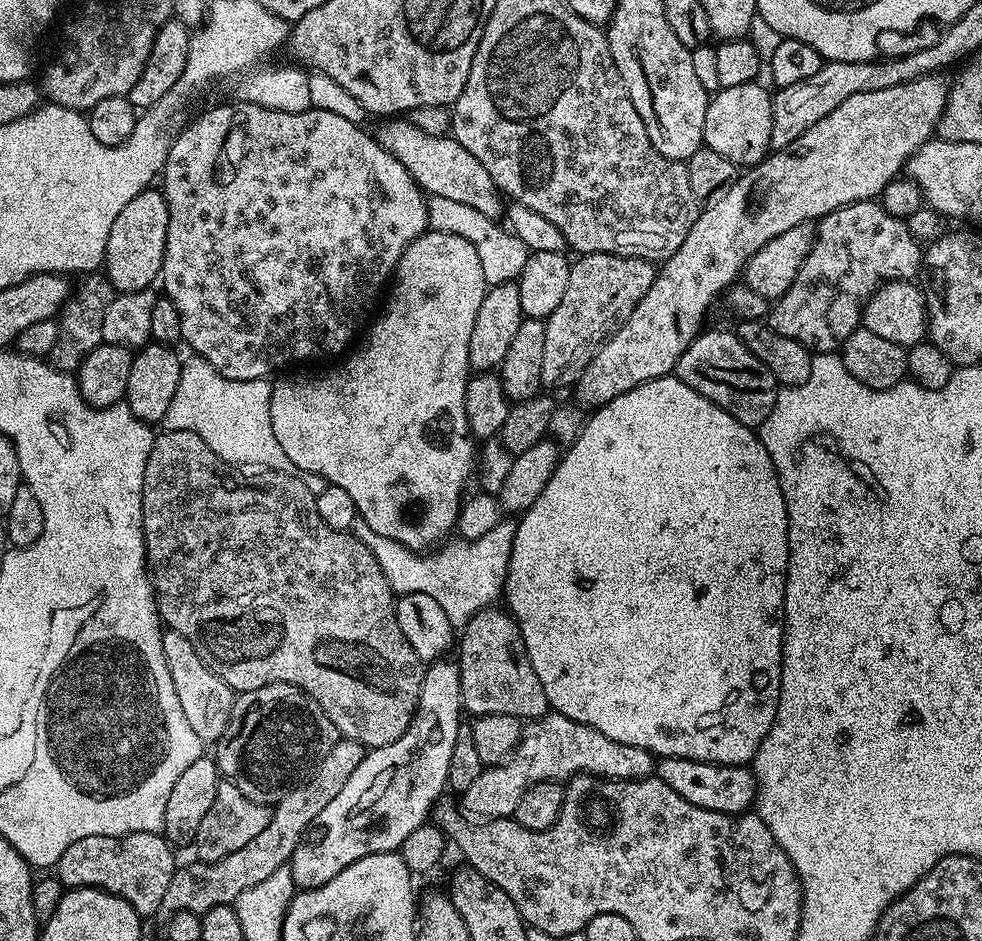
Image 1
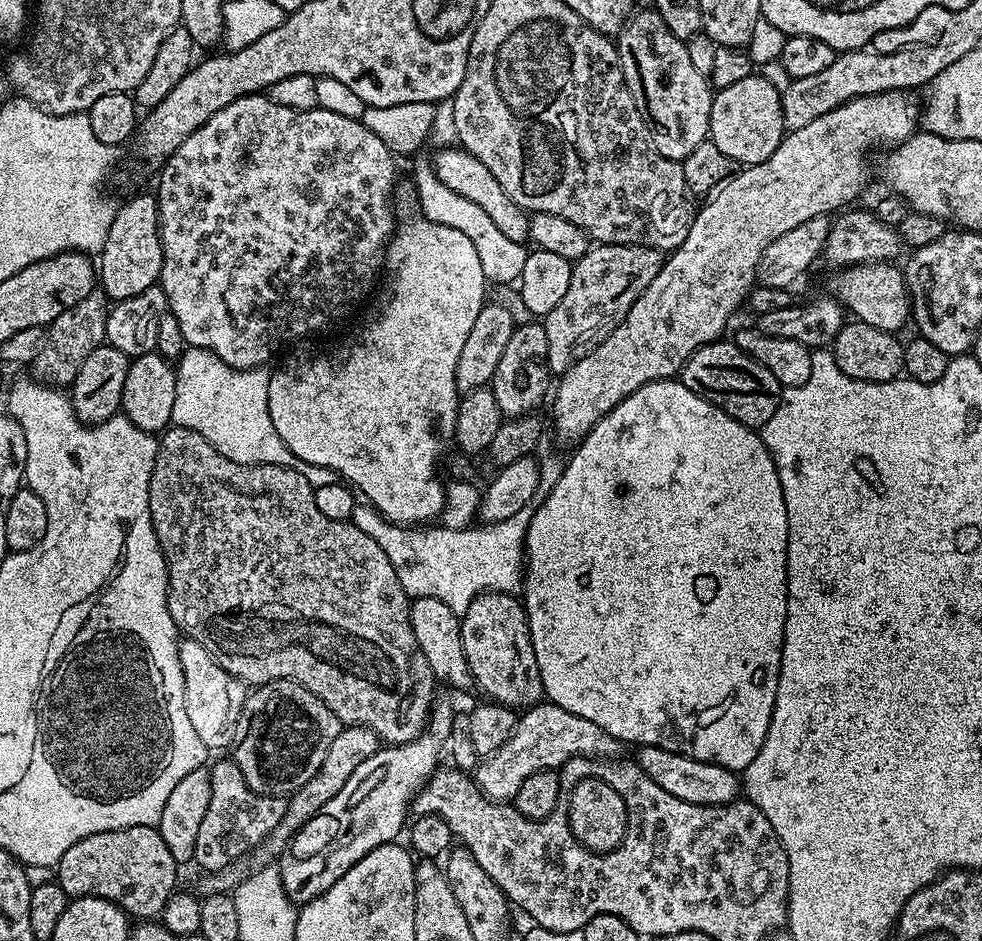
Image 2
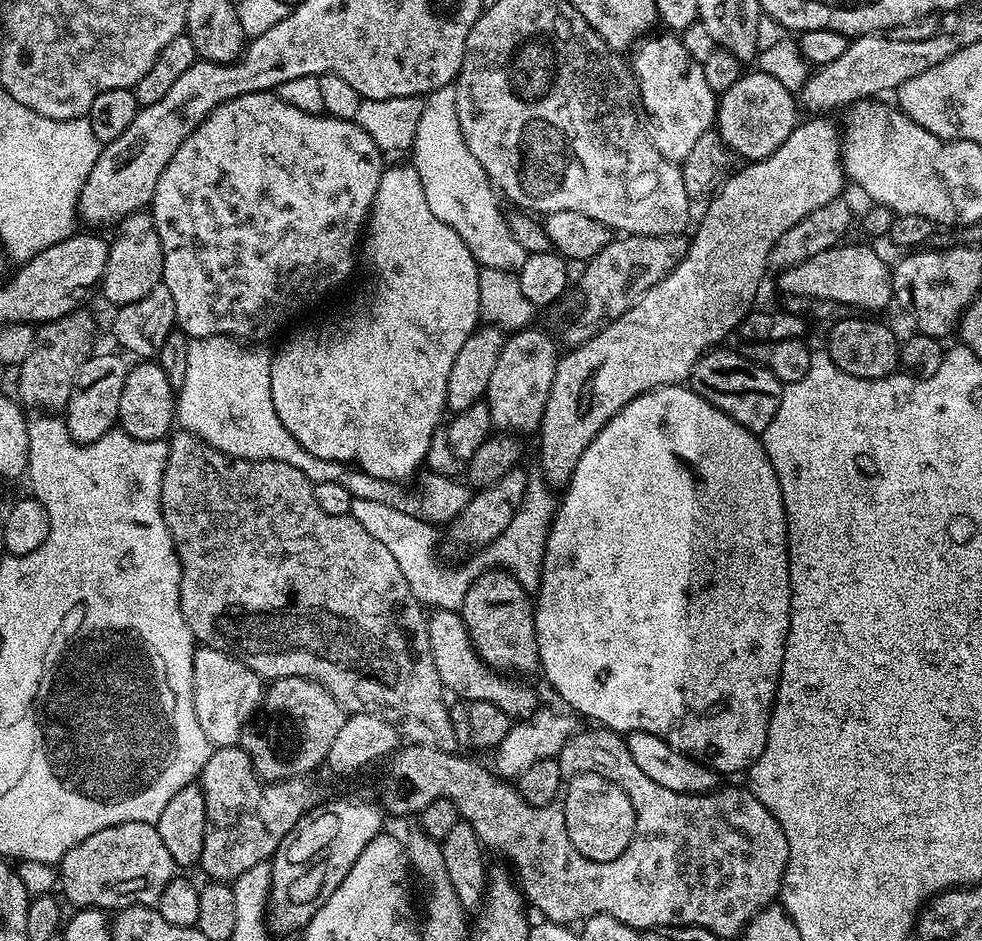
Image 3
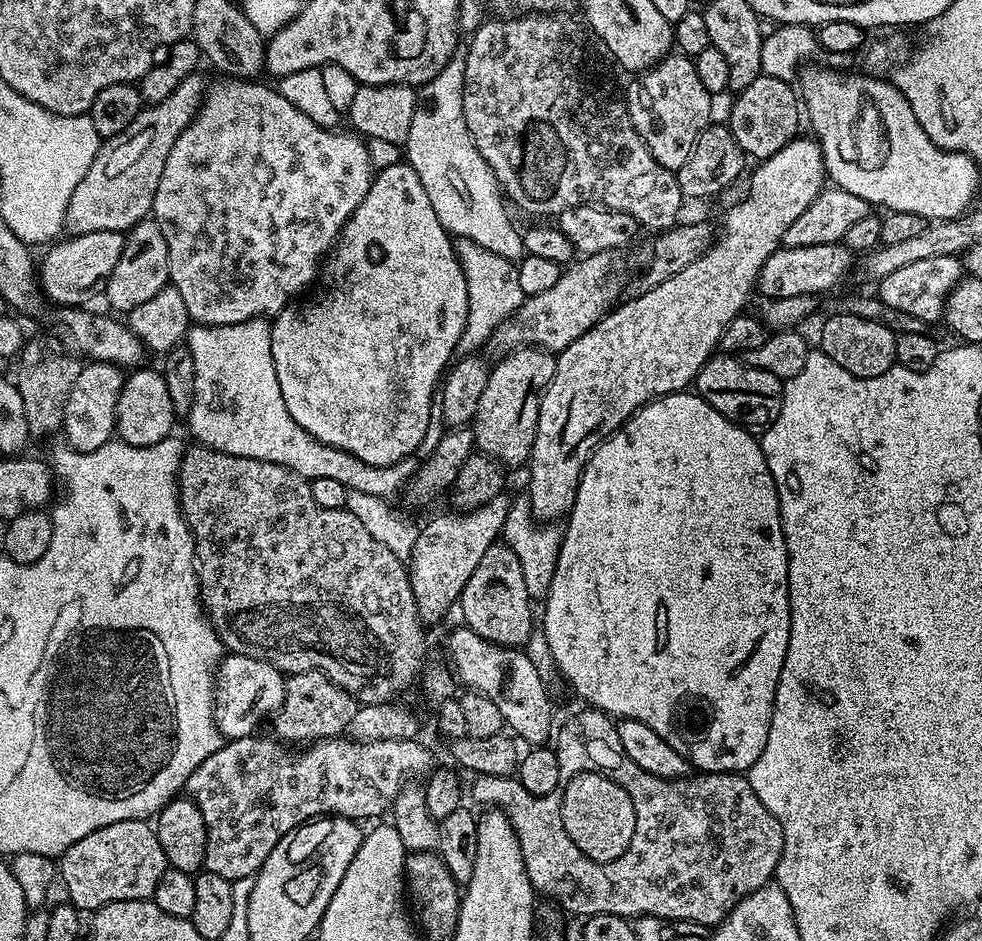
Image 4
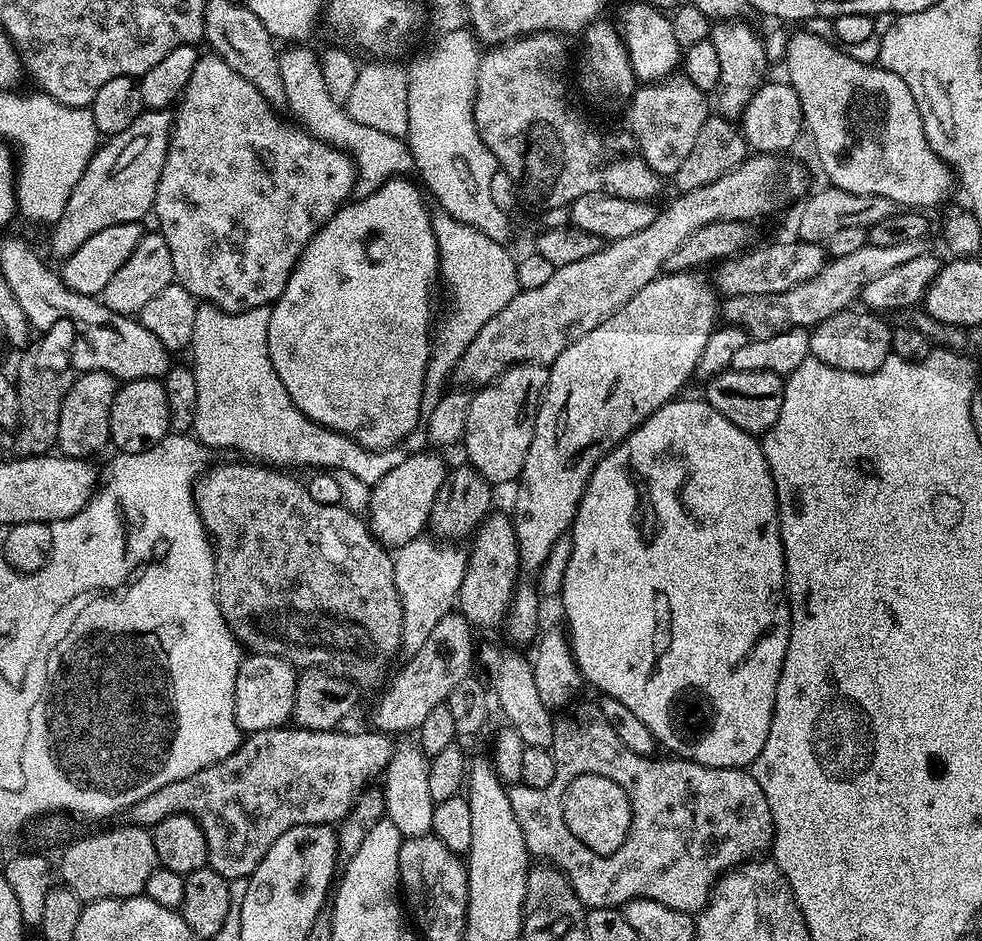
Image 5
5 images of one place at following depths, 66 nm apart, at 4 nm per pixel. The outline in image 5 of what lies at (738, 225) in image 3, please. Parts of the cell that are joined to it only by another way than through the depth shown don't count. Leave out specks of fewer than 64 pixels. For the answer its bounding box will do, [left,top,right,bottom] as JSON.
[514,272,718,569]

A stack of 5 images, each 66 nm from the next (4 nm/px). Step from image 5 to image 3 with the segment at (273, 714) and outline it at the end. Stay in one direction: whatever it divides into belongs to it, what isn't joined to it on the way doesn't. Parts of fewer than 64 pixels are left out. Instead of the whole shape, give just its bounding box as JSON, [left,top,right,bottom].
[194,647,266,747]

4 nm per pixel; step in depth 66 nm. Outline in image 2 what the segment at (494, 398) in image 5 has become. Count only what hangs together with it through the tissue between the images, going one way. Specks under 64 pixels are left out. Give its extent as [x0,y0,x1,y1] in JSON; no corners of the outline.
[490,322,550,418]

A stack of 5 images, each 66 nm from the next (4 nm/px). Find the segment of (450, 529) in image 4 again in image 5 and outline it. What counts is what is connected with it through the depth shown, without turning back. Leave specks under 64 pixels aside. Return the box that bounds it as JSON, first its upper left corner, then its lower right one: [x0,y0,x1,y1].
[393,536,468,657]

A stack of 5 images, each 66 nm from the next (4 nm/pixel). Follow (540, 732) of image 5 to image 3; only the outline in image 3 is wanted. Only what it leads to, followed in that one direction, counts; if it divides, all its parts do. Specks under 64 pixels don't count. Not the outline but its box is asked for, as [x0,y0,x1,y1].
[428,608,538,722]

